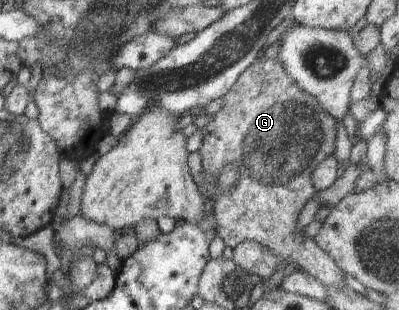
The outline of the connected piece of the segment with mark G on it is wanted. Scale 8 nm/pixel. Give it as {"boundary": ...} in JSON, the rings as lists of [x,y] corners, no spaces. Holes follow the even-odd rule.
{"boundary":[[[260,56],[244,72],[239,74],[234,86],[224,96],[225,104],[214,120],[203,130],[200,156],[203,156],[203,172],[195,181],[204,198],[212,205],[217,225],[217,234],[225,246],[237,247],[245,240],[255,240],[265,246],[280,262],[289,262],[291,267],[311,274],[325,287],[343,289],[346,286],[341,268],[316,244],[314,239],[304,235],[305,227],[298,228],[298,218],[304,205],[315,196],[313,170],[335,152],[336,120],[326,112],[315,96],[305,93],[283,66],[275,59]],[[232,163],[239,170],[239,179],[230,191],[218,191],[215,186],[220,169]]]}

